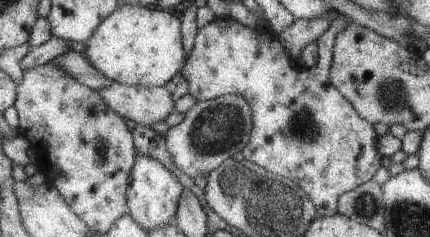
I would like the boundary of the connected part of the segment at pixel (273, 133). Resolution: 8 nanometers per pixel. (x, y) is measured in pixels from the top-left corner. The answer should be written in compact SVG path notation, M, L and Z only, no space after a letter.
M338 16L316 40L318 61L312 67L291 62L276 35L266 27L248 29L232 18L215 18L197 29L194 45L189 51L181 76L189 86L189 94L199 100L213 100L228 93L238 94L248 102L252 112L252 127L239 157L255 163L270 173L298 183L310 198L318 216L337 212L338 197L370 181L381 166L373 124L362 119L328 79L335 37L348 25L348 18Z

